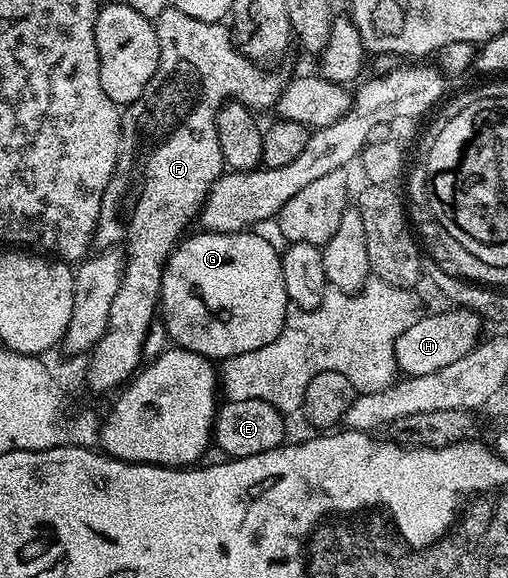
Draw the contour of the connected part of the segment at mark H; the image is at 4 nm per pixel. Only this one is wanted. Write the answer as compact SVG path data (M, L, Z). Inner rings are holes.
M457 308L453 312L441 312L438 316L422 315L393 344L393 356L397 360L398 369L406 377L431 374L435 370L443 370L443 366L451 366L451 362L459 362L477 347L482 339L482 317L469 308Z

